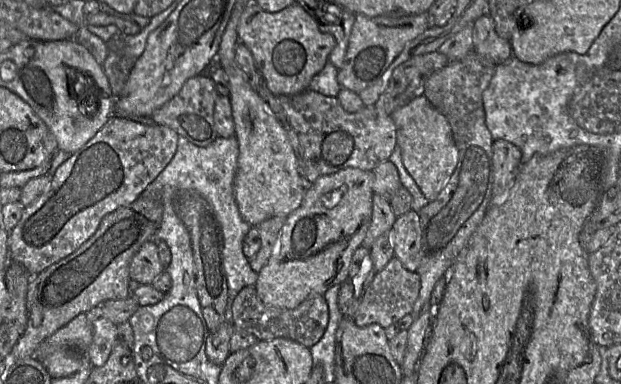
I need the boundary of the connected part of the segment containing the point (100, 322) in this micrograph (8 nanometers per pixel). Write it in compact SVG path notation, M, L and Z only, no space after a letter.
M102 305L94 307L86 314L93 326L93 341L86 355L91 365L102 366L107 362L119 339L118 326L106 316Z

